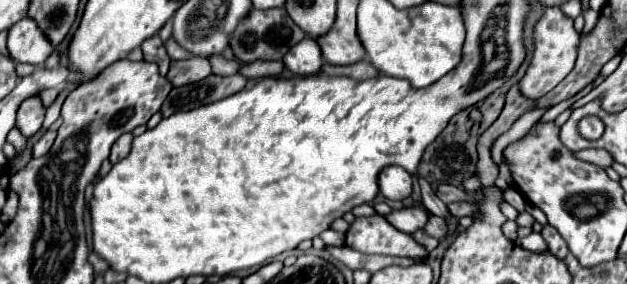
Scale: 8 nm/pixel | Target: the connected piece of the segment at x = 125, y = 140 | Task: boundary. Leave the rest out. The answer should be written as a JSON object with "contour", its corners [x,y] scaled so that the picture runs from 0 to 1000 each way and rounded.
{"contour":[[[199,468],[199,475],[193,475],[193,482],[180,504],[177,546],[174,546],[174,567],[177,567],[180,581],[183,581],[187,567],[193,567],[196,553],[206,546],[206,532],[209,532],[209,496],[212,496],[212,475],[209,475],[209,468]]]}

